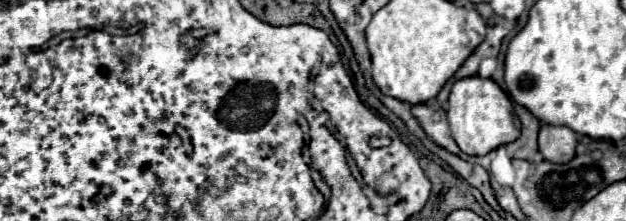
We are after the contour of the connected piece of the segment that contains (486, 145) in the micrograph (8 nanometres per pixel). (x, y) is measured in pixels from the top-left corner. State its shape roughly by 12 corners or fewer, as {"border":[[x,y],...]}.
{"border":[[463,78],[449,94],[453,140],[485,156],[517,140],[511,100],[493,80]]}

